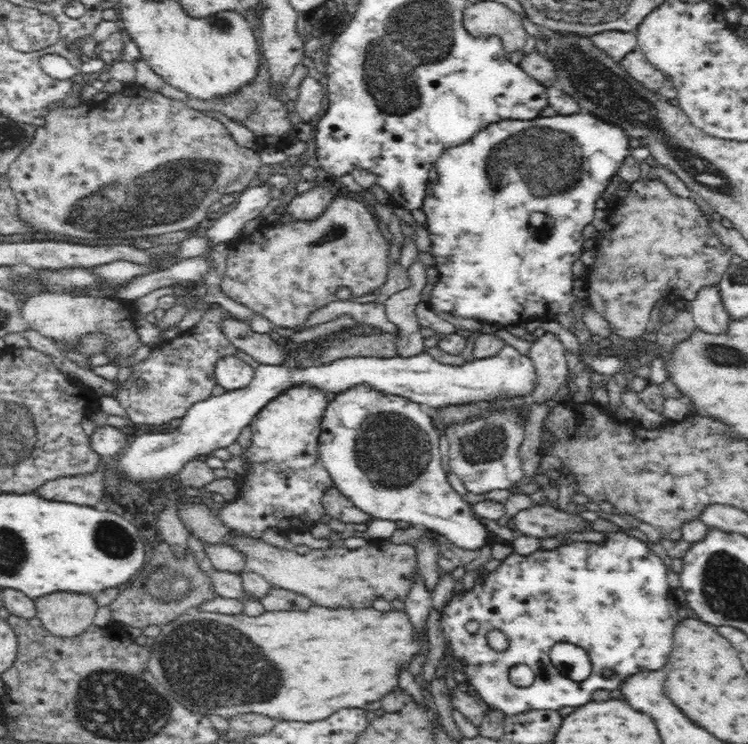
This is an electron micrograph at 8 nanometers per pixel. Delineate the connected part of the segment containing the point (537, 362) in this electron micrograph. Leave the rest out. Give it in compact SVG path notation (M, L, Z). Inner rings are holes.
M545 333L532 342L528 355L536 371L535 388L531 392L536 404L551 405L558 388L566 382L569 370L564 352L566 347L552 333Z

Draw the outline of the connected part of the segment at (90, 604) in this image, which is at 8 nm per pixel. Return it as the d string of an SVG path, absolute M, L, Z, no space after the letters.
M54 592L35 599L36 616L52 635L78 636L93 624L99 605L88 592Z

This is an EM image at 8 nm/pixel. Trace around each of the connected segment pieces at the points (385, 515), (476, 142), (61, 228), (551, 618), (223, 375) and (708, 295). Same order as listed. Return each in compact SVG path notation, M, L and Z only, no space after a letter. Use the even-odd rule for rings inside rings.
M356 386L356 390L346 390L342 394L338 394L330 401L326 414L322 418L322 434L320 434L319 447L320 455L322 455L322 465L330 472L330 476L334 481L335 487L352 500L355 505L363 510L372 514L372 518L383 518L384 520L393 520L393 522L409 523L410 526L420 527L421 529L434 531L438 535L443 535L453 542L456 546L468 550L477 550L480 546L488 544L488 542L500 542L490 533L489 530L478 520L478 516L472 512L471 504L462 499L448 483L446 479L447 473L442 470L442 458L438 450L439 432L433 425L433 420L427 411L427 408L420 406L418 403L411 402L410 400L398 396L391 396L390 394L379 394L376 390L371 390L370 386Z
M572 114L572 116L550 116L550 118L536 118L536 120L518 120L518 122L498 122L490 124L486 130L478 132L470 142L462 146L454 146L442 154L429 170L429 182L426 197L422 202L421 209L426 215L427 231L430 233L432 247L430 256L434 258L434 268L438 272L438 282L430 292L430 300L426 304L436 312L452 314L458 318L474 318L474 320L492 324L522 324L520 320L539 318L546 320L548 316L554 318L558 314L570 312L570 306L576 300L573 293L574 279L572 264L582 256L582 246L586 242L586 224L590 224L594 218L596 200L602 198L608 180L618 174L626 156L631 154L628 144L628 135L622 127L602 122L600 118L592 114Z
M132 84L132 86L126 86L121 91L110 94L103 103L86 103L77 107L59 104L53 110L46 110L43 125L36 127L33 139L26 150L23 150L22 154L19 154L18 158L12 162L6 177L8 187L18 201L18 219L22 223L26 223L31 230L64 234L64 236L74 236L74 238L101 240L118 237L133 239L160 236L160 234L178 232L178 230L195 230L204 218L206 220L207 208L214 202L220 200L225 194L242 193L244 190L248 190L250 180L256 176L260 166L262 166L262 161L258 152L239 146L226 126L216 118L208 117L206 113L198 110L194 112L194 109L186 106L182 101L168 98L166 95L148 90L142 85Z
M606 532L604 534L606 540L602 544L594 544L594 542L572 542L572 544L561 543L558 548L554 550L542 550L538 549L529 555L521 555L516 552L512 552L508 555L502 563L493 571L489 572L489 575L485 578L485 581L481 583L475 583L470 590L463 590L459 594L454 594L452 600L443 608L441 619L439 620L440 631L443 632L446 645L449 644L452 650L452 655L455 660L461 666L465 666L460 671L460 680L464 680L469 683L469 689L475 696L480 698L482 702L486 702L492 709L501 710L507 716L520 714L522 712L528 712L530 710L560 710L564 706L582 706L586 702L592 700L592 692L596 690L618 690L620 684L628 678L628 676L634 676L642 670L660 670L666 662L668 662L668 656L672 652L672 636L674 636L674 624L679 620L678 606L674 602L674 596L670 594L670 584L668 584L668 567L664 565L664 562L658 557L642 540L626 534L626 532ZM468 622L478 622L478 630L476 632L468 632L466 630L466 624ZM497 628L502 632L505 632L510 639L510 646L506 652L496 652L486 641L486 634L490 630ZM558 642L572 642L572 644L578 644L580 648L584 648L592 660L591 675L588 680L584 682L574 682L570 677L561 674L554 664L551 663L549 652L552 646ZM526 664L534 671L535 681L526 688L514 686L509 681L509 671L516 665ZM604 668L610 669L611 674L609 676L604 674Z
M227 356L217 362L215 368L217 384L226 391L242 390L250 386L255 368L240 358Z
M718 284L700 288L696 298L690 301L690 312L695 326L708 334L726 331L732 319L725 309Z

